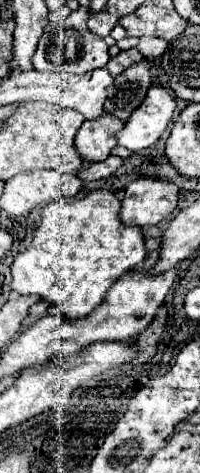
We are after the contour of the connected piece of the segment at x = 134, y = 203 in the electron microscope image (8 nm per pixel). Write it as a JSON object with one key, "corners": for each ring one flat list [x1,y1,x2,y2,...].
{"corners":[[140,178,128,184,122,200,120,220,124,226,156,226,178,208,180,190,174,184]]}

